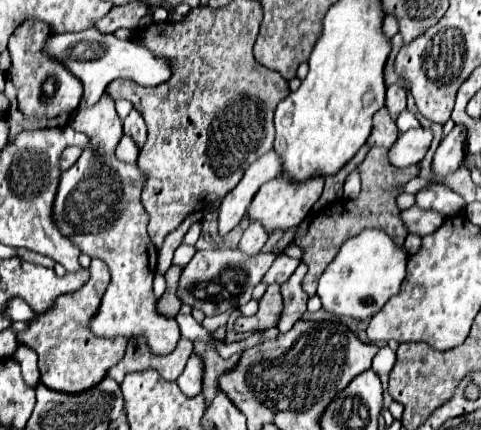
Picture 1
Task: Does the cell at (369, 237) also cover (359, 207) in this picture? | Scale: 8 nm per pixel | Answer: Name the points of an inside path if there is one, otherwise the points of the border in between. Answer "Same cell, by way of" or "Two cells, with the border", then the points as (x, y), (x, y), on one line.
Two cells, with the border (325, 269), (334, 260), (342, 244), (348, 238), (359, 234), (364, 228), (381, 228), (398, 243), (398, 246), (403, 247)

